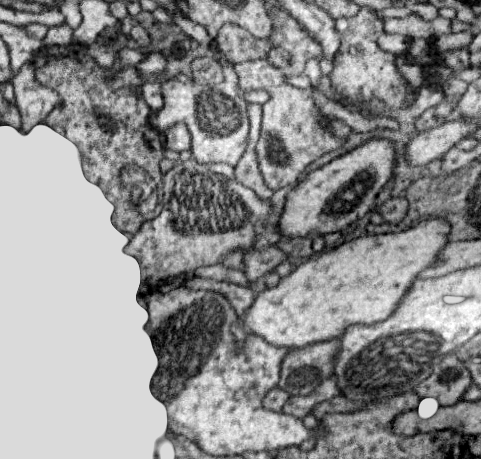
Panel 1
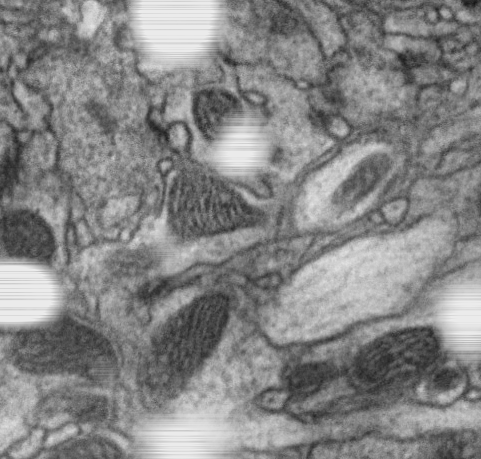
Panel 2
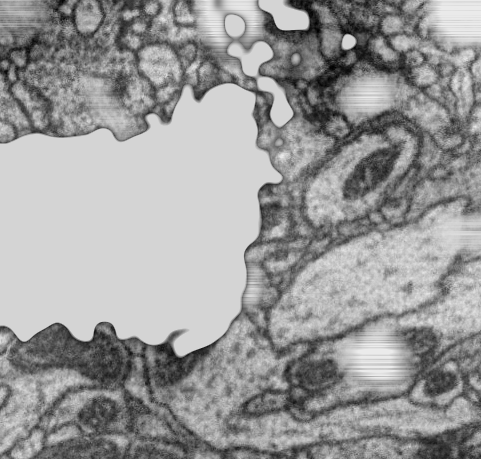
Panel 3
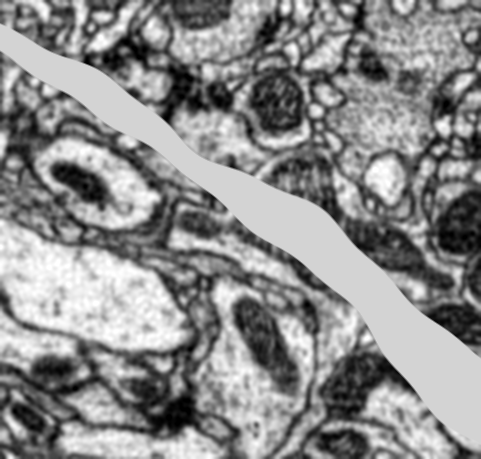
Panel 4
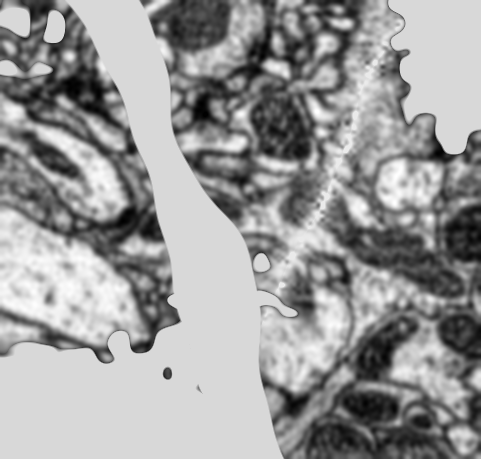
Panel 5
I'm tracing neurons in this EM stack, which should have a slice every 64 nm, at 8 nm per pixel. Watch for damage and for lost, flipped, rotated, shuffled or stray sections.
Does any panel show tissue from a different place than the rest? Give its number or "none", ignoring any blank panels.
none

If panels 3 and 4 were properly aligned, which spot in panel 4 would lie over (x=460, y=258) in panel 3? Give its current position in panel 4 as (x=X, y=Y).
(x=4, y=279)

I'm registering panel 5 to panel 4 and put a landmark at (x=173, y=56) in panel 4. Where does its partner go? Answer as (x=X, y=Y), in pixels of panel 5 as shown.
(x=180, y=72)

